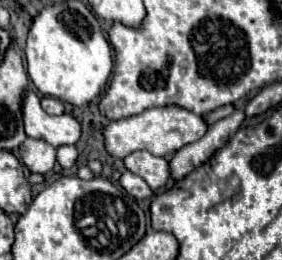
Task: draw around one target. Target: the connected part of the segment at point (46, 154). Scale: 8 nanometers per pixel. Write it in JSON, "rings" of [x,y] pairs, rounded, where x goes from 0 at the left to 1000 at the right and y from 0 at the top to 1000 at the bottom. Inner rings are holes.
{"rings":[[[92,531],[71,562],[71,608],[99,638],[106,662],[163,669],[199,631],[199,569],[163,538]]]}

